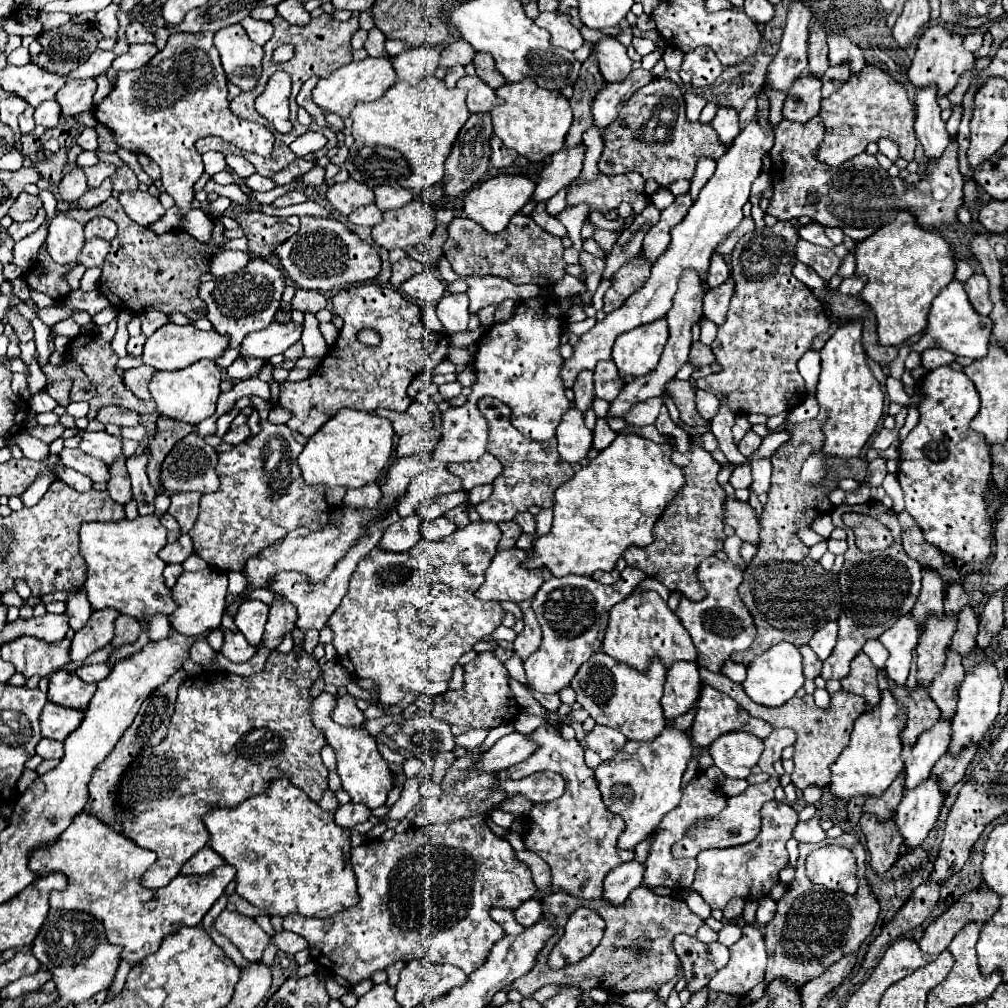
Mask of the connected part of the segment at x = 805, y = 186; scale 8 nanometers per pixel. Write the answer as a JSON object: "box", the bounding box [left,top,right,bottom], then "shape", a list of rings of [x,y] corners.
{"box":[765,115,963,241],"shape":[[[819,115],[809,119],[809,123],[791,123],[789,119],[783,119],[775,127],[775,145],[769,151],[773,161],[769,169],[773,197],[769,199],[765,213],[777,217],[779,221],[809,215],[815,223],[825,227],[841,227],[853,241],[867,239],[879,227],[891,223],[903,209],[911,211],[917,223],[927,229],[957,221],[957,207],[963,205],[963,175],[959,173],[959,145],[955,139],[947,145],[939,159],[929,161],[923,181],[917,185],[907,185],[901,177],[889,177],[877,159],[867,153],[861,153],[839,167],[819,163],[815,159],[815,151],[823,139],[823,131],[819,133],[819,129],[825,129]]]}

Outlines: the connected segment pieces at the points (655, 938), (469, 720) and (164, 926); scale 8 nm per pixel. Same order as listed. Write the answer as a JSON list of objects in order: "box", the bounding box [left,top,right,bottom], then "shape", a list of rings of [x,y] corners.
[{"box":[513,885,703,997],"shape":[[[645,885],[631,891],[627,903],[621,907],[595,905],[595,901],[581,901],[579,897],[571,897],[559,891],[543,899],[543,911],[545,913],[561,911],[561,907],[557,907],[555,903],[565,903],[565,907],[569,903],[571,907],[589,907],[597,911],[601,919],[607,923],[605,935],[601,943],[593,949],[593,953],[589,953],[579,963],[575,963],[573,969],[551,969],[547,965],[547,959],[543,959],[543,953],[539,953],[537,965],[527,975],[519,977],[513,983],[513,989],[517,989],[523,997],[531,997],[537,989],[545,985],[577,985],[583,991],[603,985],[603,987],[611,987],[607,991],[617,995],[625,995],[625,993],[641,991],[649,987],[661,987],[675,977],[677,965],[679,965],[679,959],[671,945],[673,937],[679,933],[695,935],[697,929],[703,925],[703,921],[695,913],[691,913],[683,901],[671,899],[671,895],[667,897],[655,895]]]},{"box":[433,651,517,735],"shape":[[[493,651],[479,653],[471,663],[463,667],[463,671],[465,671],[465,685],[459,691],[447,691],[435,697],[435,707],[433,707],[435,719],[443,719],[445,723],[449,723],[453,735],[461,735],[471,729],[489,731],[515,719],[517,705],[513,691],[509,687],[509,673]]]},{"box":[29,811,235,965],"shape":[[[87,811],[75,815],[55,843],[37,847],[33,855],[29,855],[29,867],[37,875],[51,871],[63,871],[67,875],[67,889],[51,893],[51,907],[89,911],[93,917],[101,919],[109,943],[121,945],[121,957],[133,965],[155,953],[167,935],[181,929],[181,923],[201,923],[205,913],[235,877],[235,867],[225,863],[209,875],[177,875],[169,885],[151,891],[141,887],[139,879],[153,861],[153,851],[137,847],[131,839],[111,831],[111,827]]]}]

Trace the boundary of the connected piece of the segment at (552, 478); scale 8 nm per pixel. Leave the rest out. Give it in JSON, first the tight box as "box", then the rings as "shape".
{"box":[473,397,573,521],"shape":[[[483,397],[479,401],[479,411],[489,423],[489,443],[487,451],[493,453],[501,465],[503,473],[495,479],[493,495],[483,501],[473,505],[473,509],[481,515],[481,521],[511,521],[517,513],[527,511],[529,507],[553,507],[553,493],[559,487],[559,483],[571,479],[573,469],[567,461],[559,459],[555,439],[549,441],[531,441],[523,437],[513,425],[511,425],[511,409],[501,403],[495,397]]]}

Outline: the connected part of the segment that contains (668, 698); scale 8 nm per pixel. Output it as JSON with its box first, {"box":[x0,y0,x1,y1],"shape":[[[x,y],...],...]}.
{"box":[661,661,699,719],"shape":[[[679,661],[667,671],[667,681],[665,681],[665,691],[661,697],[661,707],[663,715],[667,719],[675,719],[683,713],[687,713],[693,703],[699,699],[699,671],[697,663],[685,663]]]}

